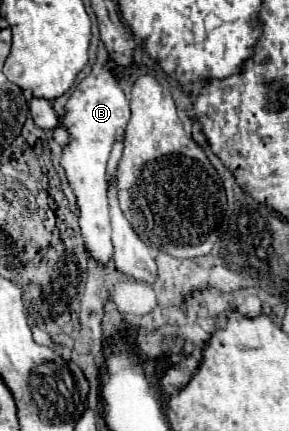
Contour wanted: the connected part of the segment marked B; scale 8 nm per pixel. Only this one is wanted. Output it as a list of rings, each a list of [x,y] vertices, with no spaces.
[[[99,43],[97,61],[93,71],[75,87],[67,101],[67,113],[63,117],[63,127],[71,135],[71,143],[63,147],[61,165],[69,177],[69,183],[77,195],[79,205],[79,227],[85,241],[87,255],[95,259],[101,267],[107,267],[113,259],[111,245],[111,225],[109,225],[109,205],[107,205],[107,185],[105,185],[105,165],[115,141],[123,137],[125,125],[129,121],[129,101],[123,89],[117,85],[111,71],[105,69],[109,53],[103,43]]]

